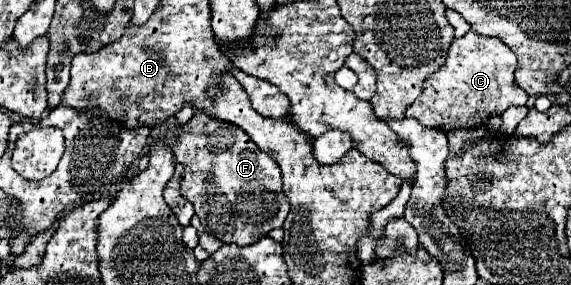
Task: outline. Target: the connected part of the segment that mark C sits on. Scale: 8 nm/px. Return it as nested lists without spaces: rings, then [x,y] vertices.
[[[470,31],[462,39],[452,41],[446,63],[428,77],[422,95],[406,109],[406,117],[414,117],[422,125],[440,131],[486,125],[492,115],[502,115],[512,105],[526,105],[528,95],[516,85],[514,69],[516,57],[508,45]]]

